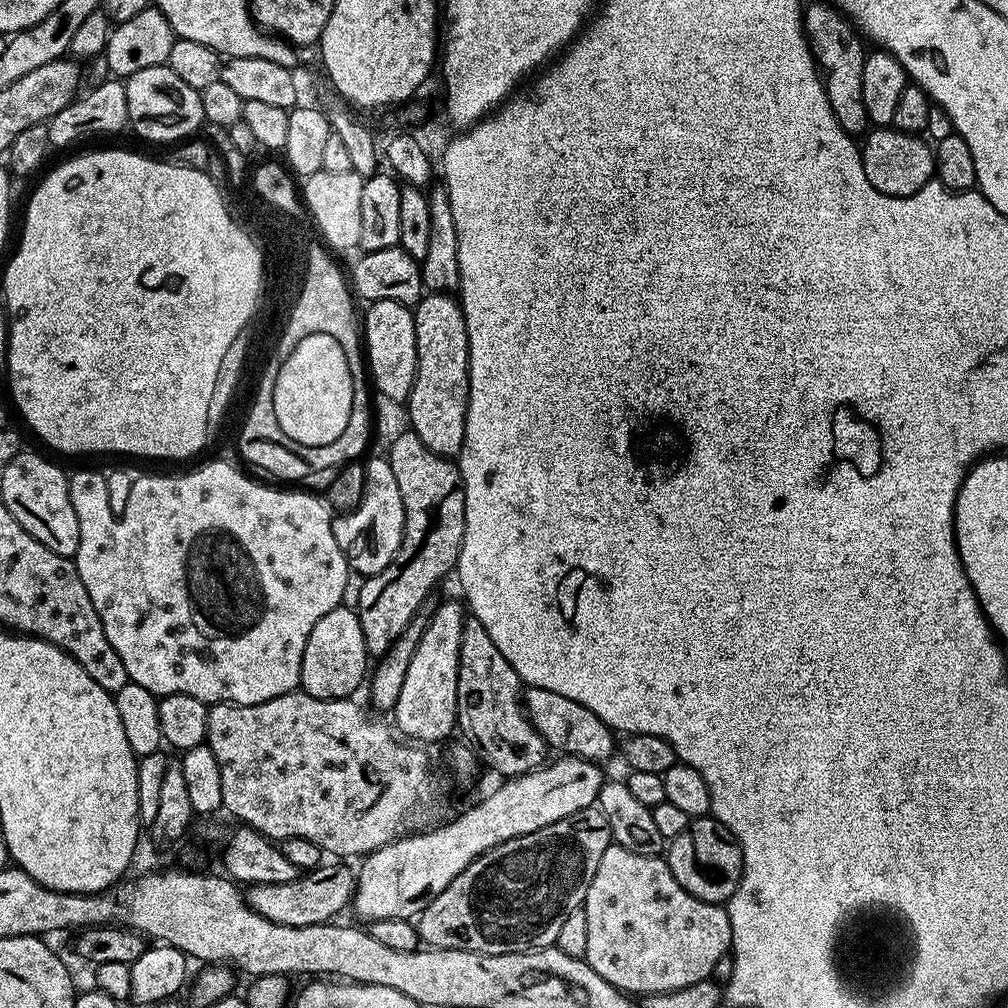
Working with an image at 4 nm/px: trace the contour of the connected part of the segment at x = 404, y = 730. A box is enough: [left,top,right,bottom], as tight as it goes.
[392,600,466,744]

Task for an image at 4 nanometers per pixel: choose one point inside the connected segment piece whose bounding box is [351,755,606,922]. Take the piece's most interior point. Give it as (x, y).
(398, 880)

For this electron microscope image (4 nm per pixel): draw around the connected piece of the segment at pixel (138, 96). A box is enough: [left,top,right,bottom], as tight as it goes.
[124,64,205,144]

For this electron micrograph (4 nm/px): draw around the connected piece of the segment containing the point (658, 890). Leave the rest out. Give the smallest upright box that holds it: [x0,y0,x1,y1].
[583,843,732,994]

